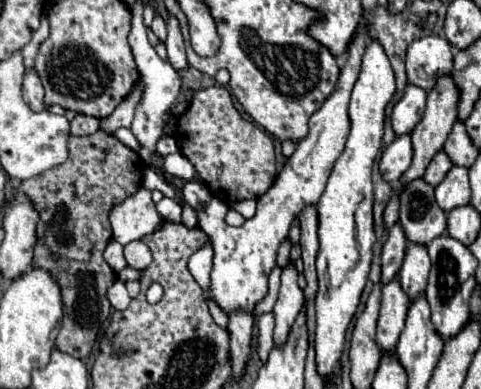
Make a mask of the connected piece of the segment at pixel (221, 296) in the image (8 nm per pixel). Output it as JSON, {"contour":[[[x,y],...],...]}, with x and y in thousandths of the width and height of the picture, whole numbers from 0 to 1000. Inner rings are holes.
{"contour":[[[765,62],[744,77],[728,108],[723,154],[707,185],[703,226],[686,242],[686,252],[644,298],[644,339],[632,360],[615,370],[611,396],[590,422],[586,442],[574,452],[565,483],[541,504],[536,545],[528,560],[511,566],[499,586],[474,581],[466,571],[470,524],[453,509],[412,545],[412,581],[437,607],[445,638],[445,689],[437,704],[437,740],[424,761],[457,787],[466,807],[482,802],[516,802],[528,807],[528,792],[541,771],[549,771],[557,751],[557,704],[574,679],[574,648],[582,622],[599,607],[607,566],[624,550],[624,540],[640,524],[657,524],[665,499],[674,494],[674,468],[690,437],[690,416],[715,386],[715,355],[723,355],[723,252],[732,242],[732,221],[748,190],[748,149],[761,129]]]}

